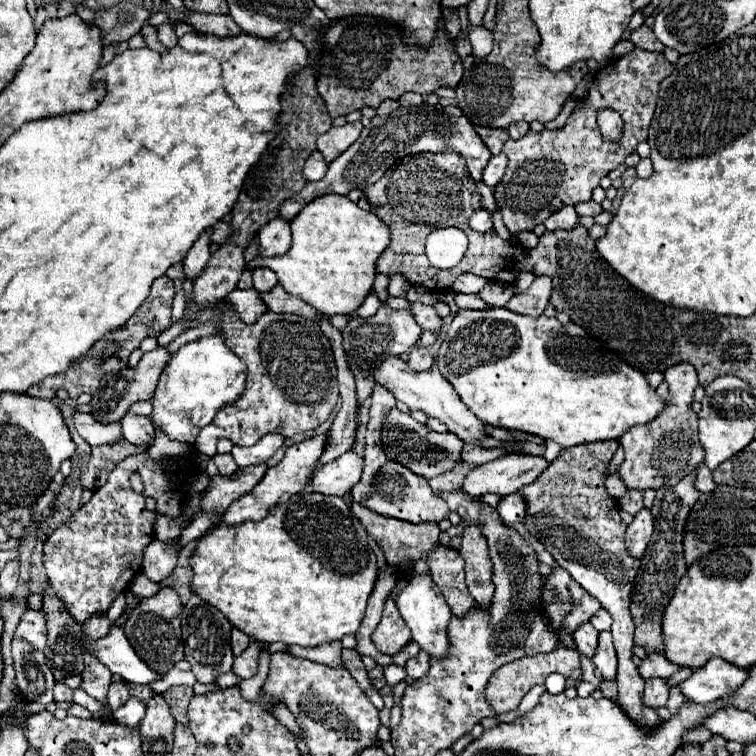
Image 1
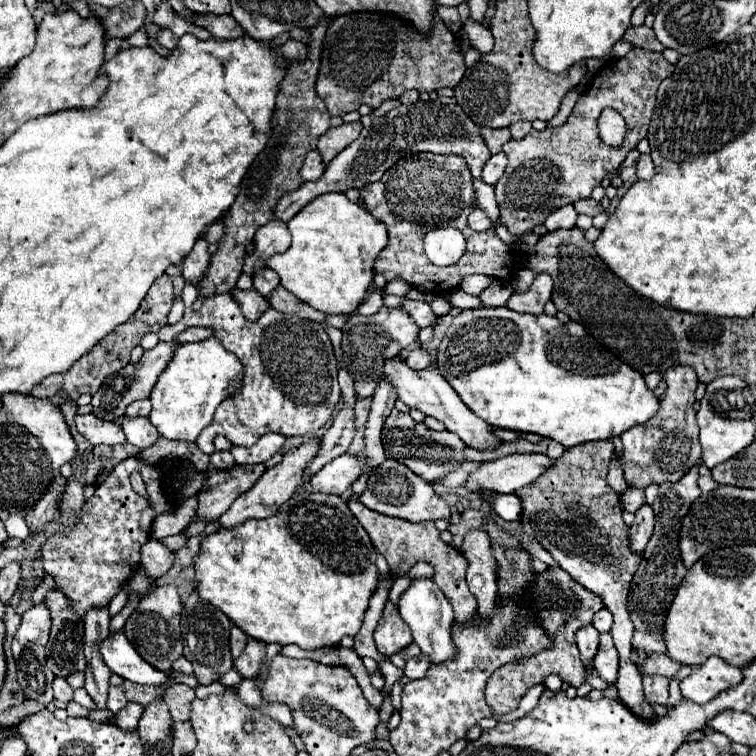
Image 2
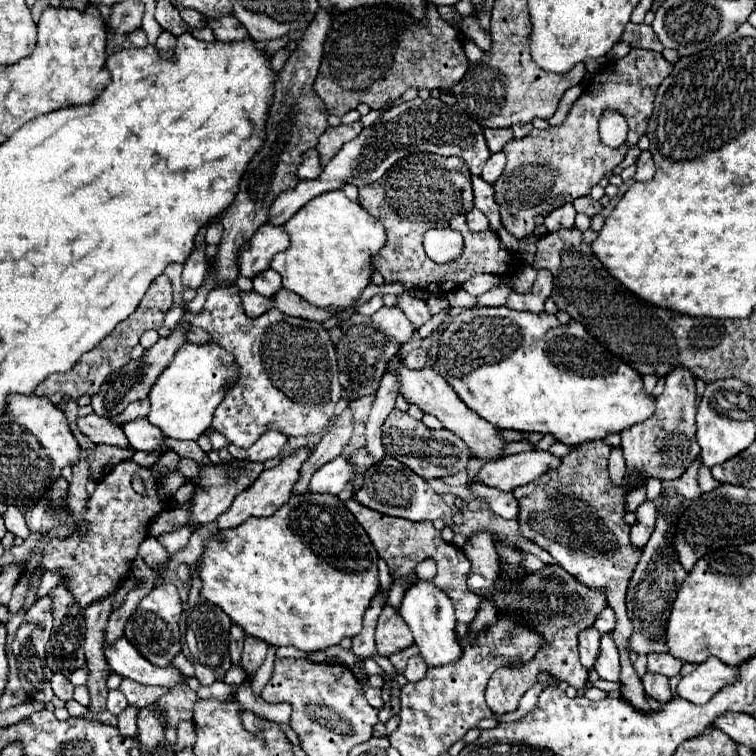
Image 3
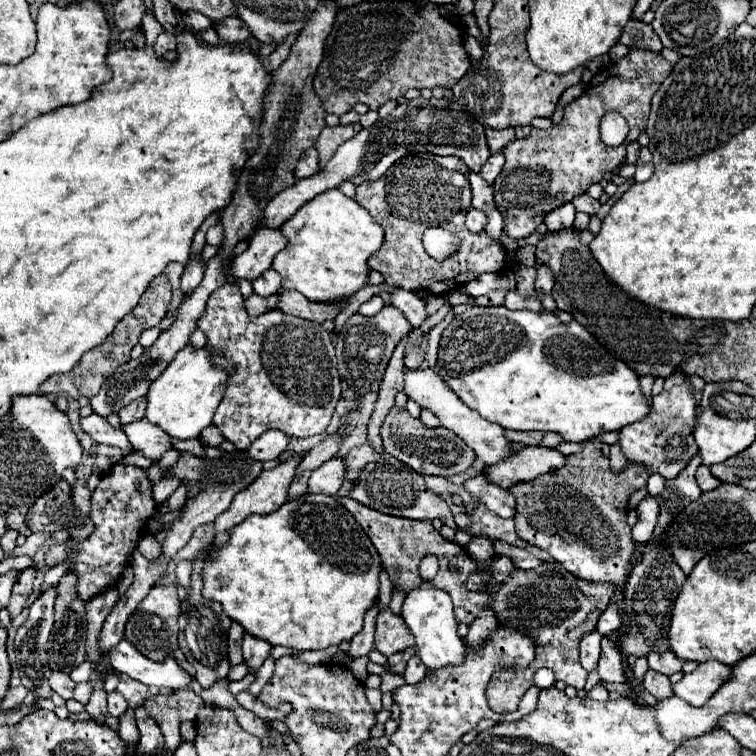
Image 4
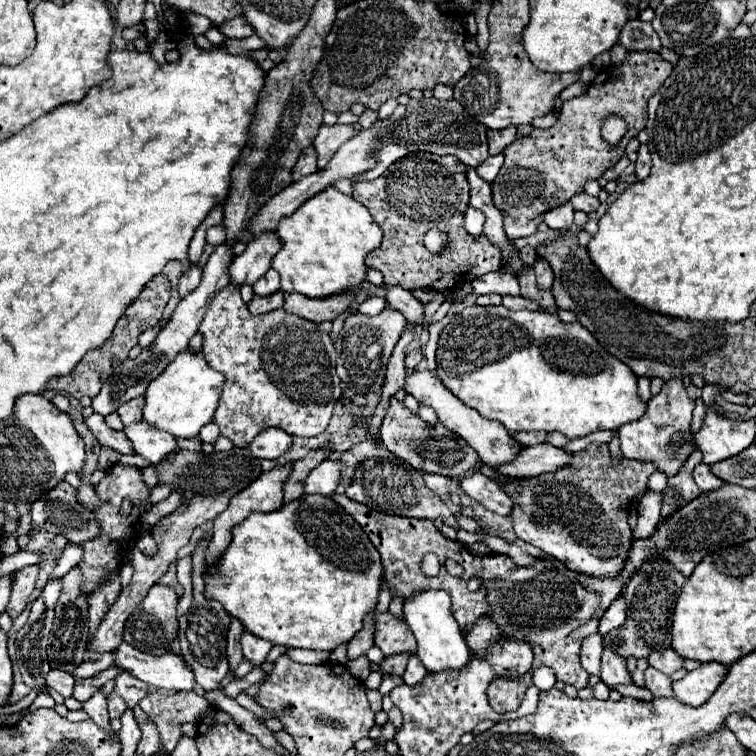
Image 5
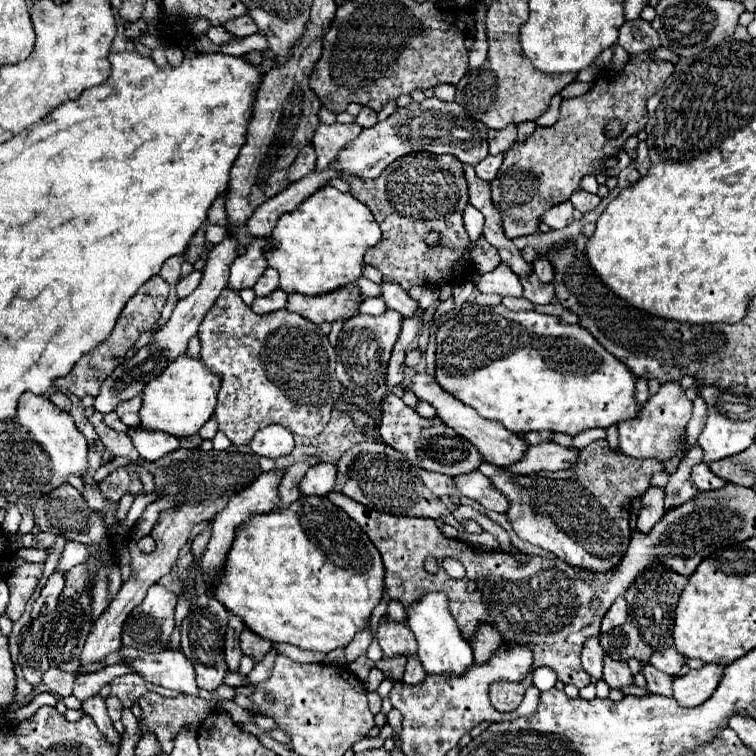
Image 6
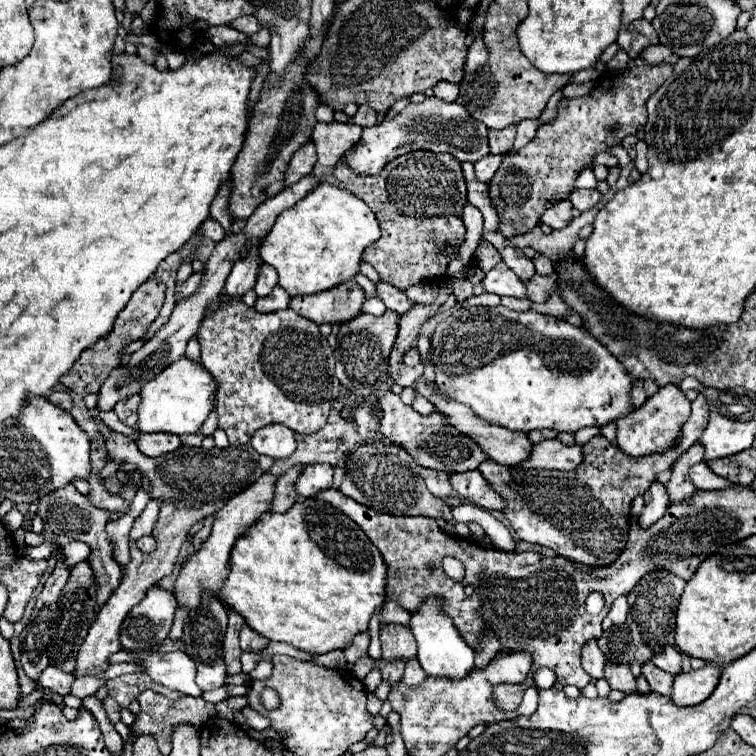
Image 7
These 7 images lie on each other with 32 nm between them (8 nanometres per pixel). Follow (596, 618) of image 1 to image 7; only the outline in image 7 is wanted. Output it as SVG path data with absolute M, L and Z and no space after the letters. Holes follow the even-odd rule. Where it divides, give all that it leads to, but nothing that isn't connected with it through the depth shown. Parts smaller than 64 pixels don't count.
M620 596L620 598L612 604L610 612L606 614L606 618L604 618L604 622L602 622L602 628L608 630L610 626L618 626L618 624L622 624L622 622L626 620L626 616L628 616L628 610L630 610L630 606L628 606L628 598L626 598L626 596Z

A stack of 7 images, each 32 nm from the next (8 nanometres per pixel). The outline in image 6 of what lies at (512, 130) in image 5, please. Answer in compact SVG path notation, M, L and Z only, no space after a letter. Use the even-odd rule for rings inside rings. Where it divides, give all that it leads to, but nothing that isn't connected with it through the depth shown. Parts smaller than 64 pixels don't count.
M508 126L504 130L488 130L490 154L504 154L516 140L516 126Z

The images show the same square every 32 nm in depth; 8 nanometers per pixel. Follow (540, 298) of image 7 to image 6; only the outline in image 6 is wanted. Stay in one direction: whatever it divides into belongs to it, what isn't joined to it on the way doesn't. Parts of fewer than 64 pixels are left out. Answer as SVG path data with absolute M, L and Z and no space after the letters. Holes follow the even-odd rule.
M532 273L530 276L520 278L521 284L523 286L525 298L528 298L530 302L534 304L548 304L554 296L554 282L540 282L538 276Z

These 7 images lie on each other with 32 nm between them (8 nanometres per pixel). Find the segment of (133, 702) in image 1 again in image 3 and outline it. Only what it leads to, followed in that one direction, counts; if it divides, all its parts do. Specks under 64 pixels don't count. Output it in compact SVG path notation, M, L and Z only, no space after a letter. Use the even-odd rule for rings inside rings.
M128 706L124 710L124 714L118 716L118 730L122 732L122 736L134 738L138 734L138 728L136 728L136 712L138 712L136 706Z

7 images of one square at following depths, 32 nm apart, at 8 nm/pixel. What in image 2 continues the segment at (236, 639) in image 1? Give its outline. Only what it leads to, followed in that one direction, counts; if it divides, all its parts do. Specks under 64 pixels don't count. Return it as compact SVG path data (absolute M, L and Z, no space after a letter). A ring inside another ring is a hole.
M232 626L230 650L232 650L232 658L234 658L234 660L242 654L242 650L244 650L244 646L246 646L246 638L248 638L248 636L246 636L238 626Z

